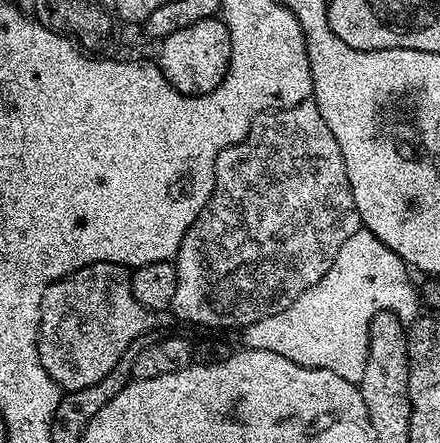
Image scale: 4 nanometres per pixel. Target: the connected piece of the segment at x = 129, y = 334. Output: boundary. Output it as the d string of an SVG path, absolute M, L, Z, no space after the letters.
M96 262L84 266L73 272L71 276L65 276L52 286L48 286L42 295L40 302L40 330L38 331L38 349L40 350L40 362L44 370L58 384L59 388L66 392L84 390L84 386L96 386L116 362L120 362L120 354L132 346L132 342L143 339L150 328L152 313L149 308L140 306L132 294L130 285L131 269L123 264L112 262Z

